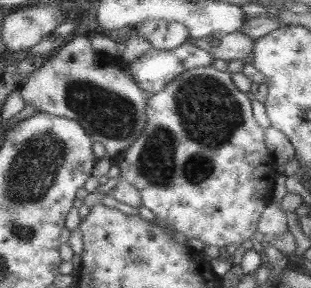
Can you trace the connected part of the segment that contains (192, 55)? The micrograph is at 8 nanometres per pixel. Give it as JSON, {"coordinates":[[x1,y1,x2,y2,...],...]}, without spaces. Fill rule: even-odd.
{"coordinates":[[187,42,173,50,150,50,128,64,128,70,131,75,135,74,143,90,154,95,188,70,211,66,215,59,211,51]]}

